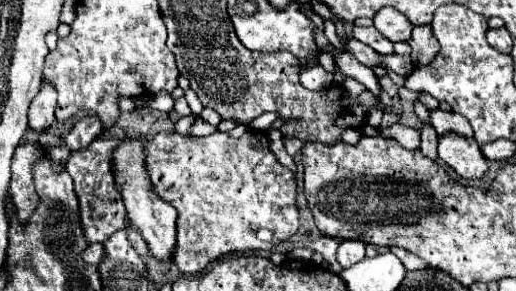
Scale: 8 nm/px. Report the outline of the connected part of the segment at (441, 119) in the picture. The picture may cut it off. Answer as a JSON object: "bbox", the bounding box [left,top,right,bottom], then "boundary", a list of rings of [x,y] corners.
{"bbox":[429,108,473,138],"boundary":[[[435,108],[435,110],[429,110],[429,120],[431,120],[431,124],[439,136],[445,132],[457,132],[457,134],[467,136],[467,138],[473,136],[471,124],[467,122],[465,116],[461,116],[459,113],[443,112],[443,110]]]}

